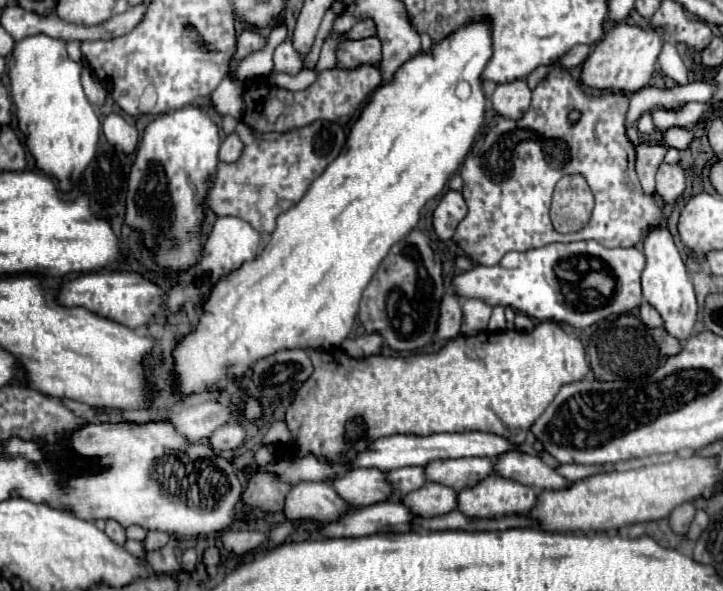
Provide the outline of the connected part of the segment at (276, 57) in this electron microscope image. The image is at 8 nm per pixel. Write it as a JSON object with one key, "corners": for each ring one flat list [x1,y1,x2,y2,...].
{"corners":[[287,37,281,45,277,45,275,53,273,53,273,61,275,61,275,71,279,73,289,73,289,75,297,75,303,69,303,55,293,47,293,39]]}

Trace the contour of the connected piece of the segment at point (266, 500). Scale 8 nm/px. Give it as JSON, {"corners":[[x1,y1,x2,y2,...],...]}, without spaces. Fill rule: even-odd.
{"corners":[[255,473,243,493,243,505,261,509,263,513,281,513,291,487,291,483,279,479,275,473]]}

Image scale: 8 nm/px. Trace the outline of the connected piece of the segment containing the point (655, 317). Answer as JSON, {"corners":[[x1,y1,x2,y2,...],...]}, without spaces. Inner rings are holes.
{"corners":[[647,301,641,303,641,307,639,307,639,317,641,317,641,321,643,321,647,327,661,327,661,325,663,325,663,319,659,317,657,309,653,309,651,305,647,305]]}

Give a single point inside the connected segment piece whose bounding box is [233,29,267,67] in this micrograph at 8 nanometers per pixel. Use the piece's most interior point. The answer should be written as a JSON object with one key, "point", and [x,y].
{"point":[248,42]}

